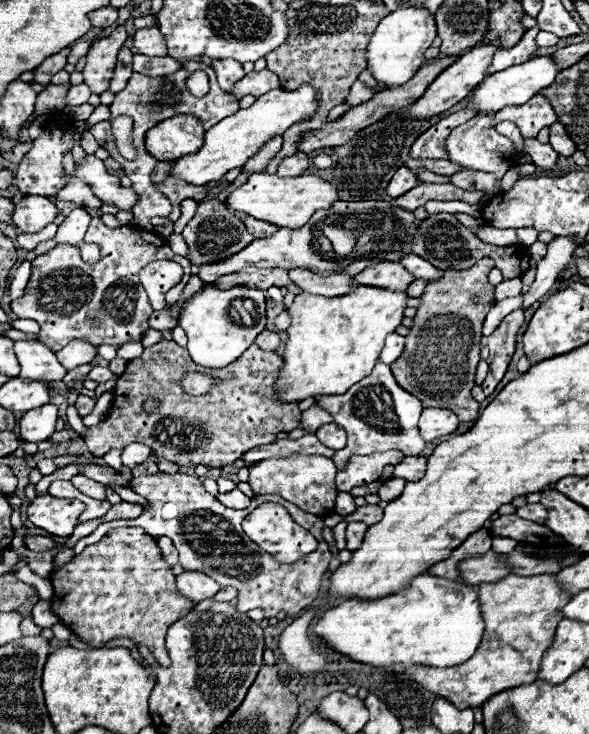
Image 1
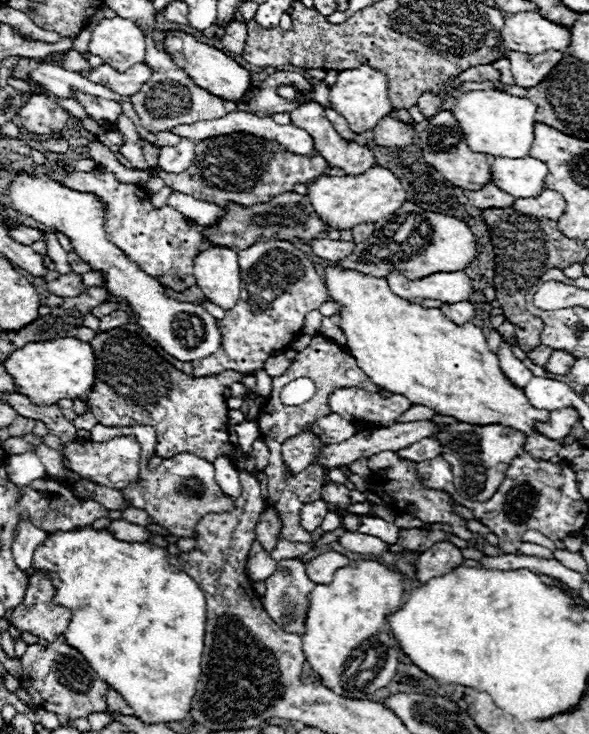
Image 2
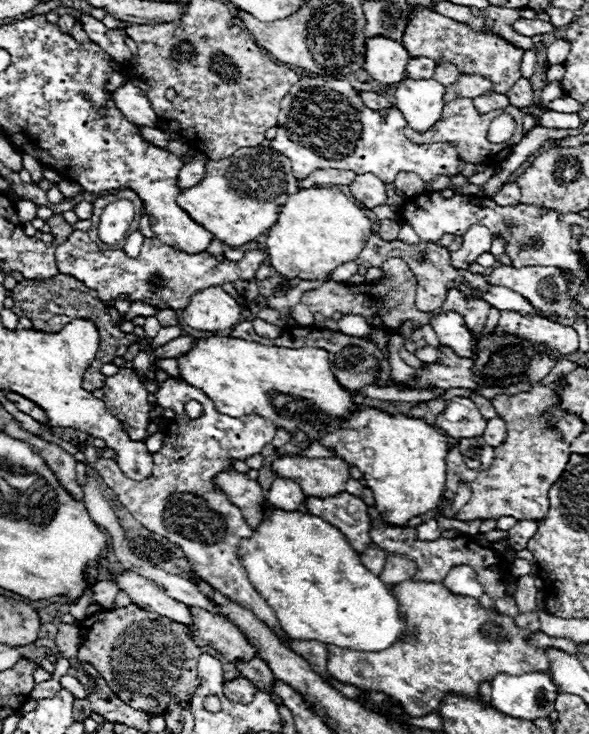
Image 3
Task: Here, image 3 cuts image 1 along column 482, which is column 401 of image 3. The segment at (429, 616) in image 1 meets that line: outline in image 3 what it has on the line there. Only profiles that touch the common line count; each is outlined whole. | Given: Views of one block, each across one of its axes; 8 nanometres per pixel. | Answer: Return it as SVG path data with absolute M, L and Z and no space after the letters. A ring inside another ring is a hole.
M266 504L262 512L264 520L252 530L252 536L240 540L238 556L252 586L256 586L260 596L274 610L282 630L290 638L318 640L362 652L378 652L398 640L404 632L404 622L398 616L396 598L390 594L390 588L360 562L358 552L346 542L340 530L318 516L286 512L270 504Z

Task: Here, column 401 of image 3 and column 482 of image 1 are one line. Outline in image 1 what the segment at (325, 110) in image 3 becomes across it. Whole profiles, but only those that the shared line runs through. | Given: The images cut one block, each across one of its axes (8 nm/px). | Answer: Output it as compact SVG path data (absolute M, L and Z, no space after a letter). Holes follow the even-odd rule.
M478 114L472 120L468 120L464 126L458 126L456 130L452 130L446 140L446 150L452 162L468 170L496 174L500 180L510 170L510 158L516 154L516 146L512 140L496 132L496 128L492 126L492 118L494 114Z

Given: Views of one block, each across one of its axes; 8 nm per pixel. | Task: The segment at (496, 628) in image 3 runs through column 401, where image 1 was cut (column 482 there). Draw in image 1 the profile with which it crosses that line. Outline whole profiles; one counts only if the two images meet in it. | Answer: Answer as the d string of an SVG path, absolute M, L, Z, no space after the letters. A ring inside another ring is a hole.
M508 574L506 578L502 578L498 582L480 584L478 586L478 596L480 596L480 606L484 610L486 630L484 630L484 642L480 642L476 654L472 658L468 658L468 662L462 662L458 666L448 666L448 668L410 666L406 670L406 674L412 680L422 684L426 690L434 692L436 696L450 700L460 710L482 706L490 696L494 696L494 694L498 694L502 690L534 682L538 678L540 660L542 660L544 652L552 646L556 626L564 618L562 616L564 602L568 602L568 598L572 598L572 594L568 594L568 592L564 592L560 588L560 582L556 580L556 574L540 574L540 576Z

